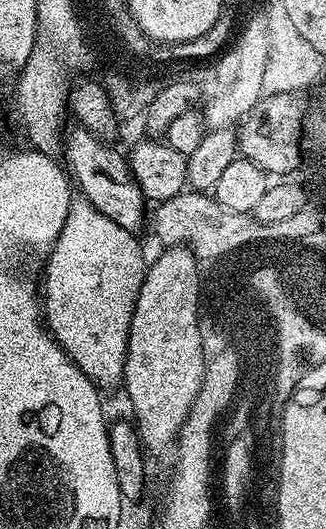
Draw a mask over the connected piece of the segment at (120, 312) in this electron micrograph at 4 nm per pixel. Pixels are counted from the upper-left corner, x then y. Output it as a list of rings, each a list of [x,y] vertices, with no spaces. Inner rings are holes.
[[[79,195],[72,198],[69,215],[65,219],[65,226],[62,227],[61,235],[55,240],[47,257],[49,261],[45,275],[45,295],[43,294],[43,315],[46,326],[55,340],[65,349],[67,356],[75,362],[75,365],[103,389],[115,385],[117,387],[122,382],[124,359],[127,357],[128,331],[131,329],[132,313],[135,310],[136,299],[146,273],[147,261],[143,259],[141,247],[135,237],[136,234],[132,230],[114,223],[108,216],[99,212],[89,200],[85,200],[84,197]]]

